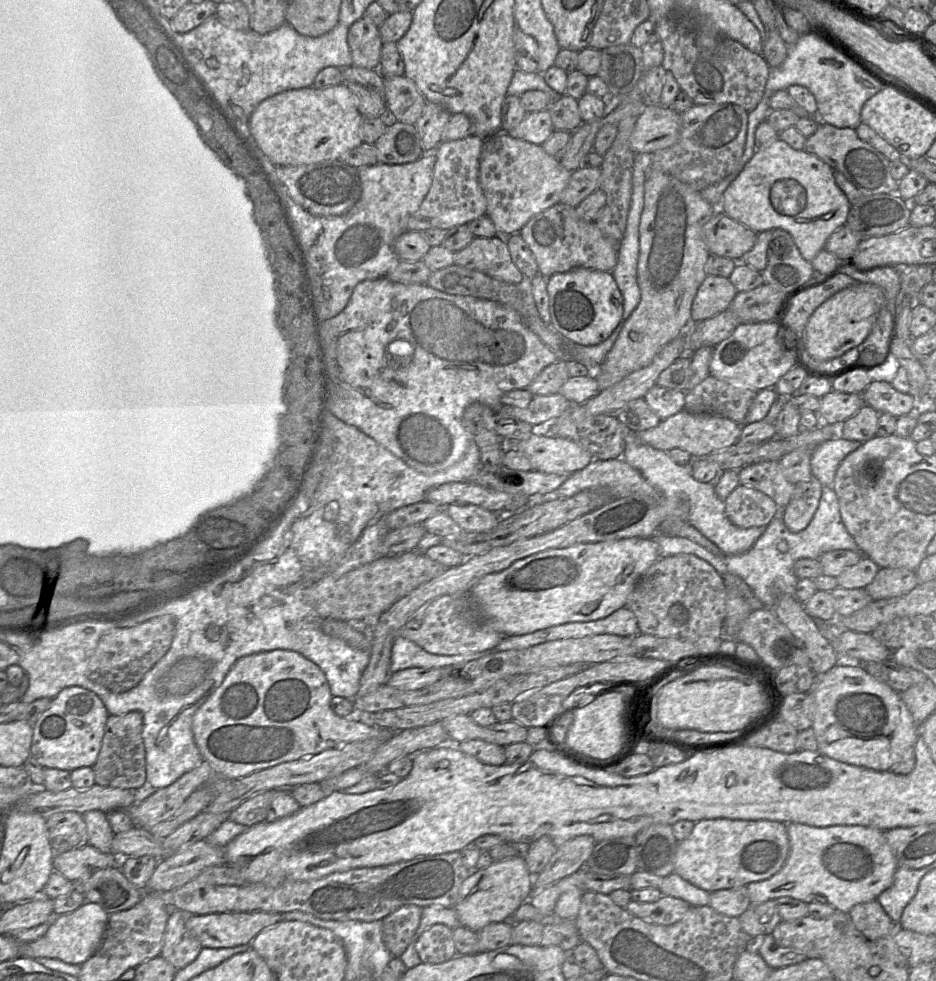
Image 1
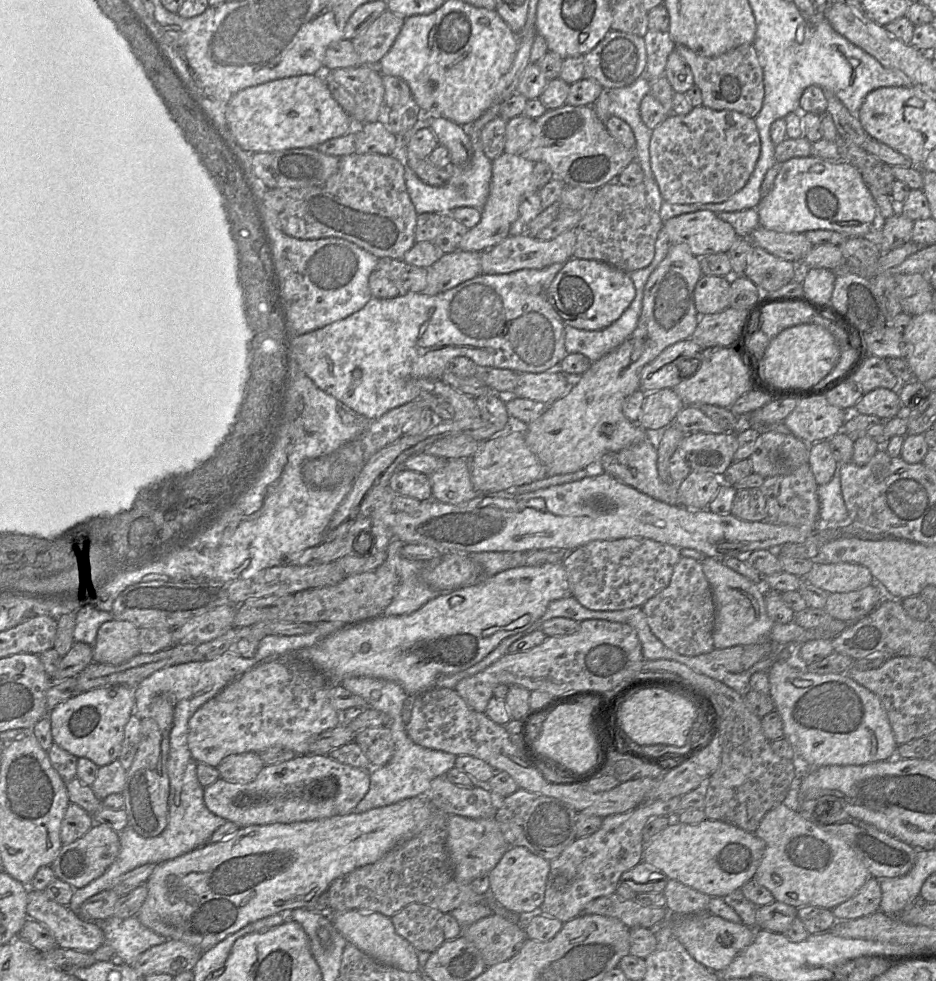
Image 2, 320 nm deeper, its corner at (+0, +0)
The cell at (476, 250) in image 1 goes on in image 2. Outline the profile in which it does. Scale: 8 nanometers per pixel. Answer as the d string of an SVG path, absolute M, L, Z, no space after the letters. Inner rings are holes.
M458 250L444 254L426 269L427 285L421 293L437 295L481 275L481 252Z

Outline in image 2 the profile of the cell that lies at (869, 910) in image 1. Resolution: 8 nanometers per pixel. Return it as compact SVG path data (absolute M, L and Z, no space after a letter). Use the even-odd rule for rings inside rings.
M869 878L854 896L831 911L836 921L853 920L869 916L878 911L880 901L881 889L879 880Z

